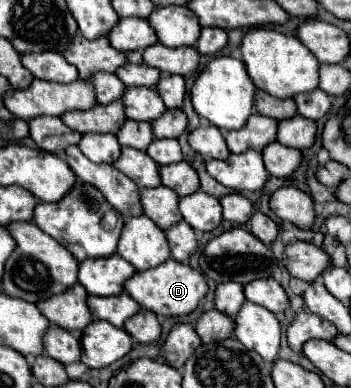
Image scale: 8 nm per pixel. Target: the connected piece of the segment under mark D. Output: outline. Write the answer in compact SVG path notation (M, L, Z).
M168 259L164 263L160 263L158 267L146 269L146 271L136 271L126 283L124 283L124 291L144 309L166 317L178 317L178 315L188 315L190 311L194 311L198 307L198 303L204 299L204 295L208 293L208 285L206 279L202 277L200 271L192 269L186 263L180 263L176 259Z

